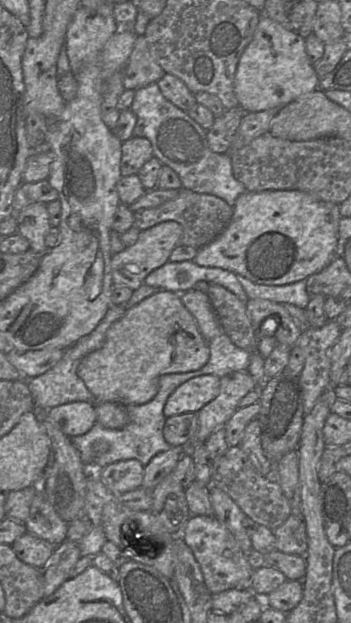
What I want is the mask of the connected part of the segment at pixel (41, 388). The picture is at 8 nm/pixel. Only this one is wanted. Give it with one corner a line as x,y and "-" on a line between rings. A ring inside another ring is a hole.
111,305
97,327
89,335
82,337
72,346
65,349
63,357
54,367
44,374
31,378
27,381
36,408
49,410
55,406
75,401
89,402
94,404
94,406
99,403
88,390
83,380
78,376
77,368
85,356
103,346
106,341
108,329
114,322
121,319
125,315
125,312
126,306

